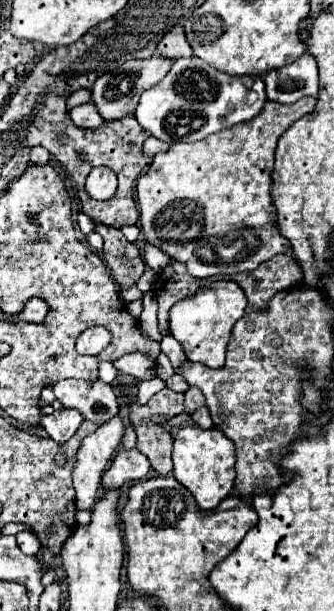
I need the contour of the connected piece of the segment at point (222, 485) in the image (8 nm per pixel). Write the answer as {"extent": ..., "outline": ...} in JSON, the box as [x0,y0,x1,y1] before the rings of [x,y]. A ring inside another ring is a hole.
{"extent":[172,425,234,511],"outline":[[[196,425],[182,427],[174,437],[174,449],[172,449],[172,461],[174,461],[174,477],[194,495],[200,509],[212,511],[218,507],[222,499],[226,499],[234,489],[234,443],[220,433],[220,429],[200,429]]]}

